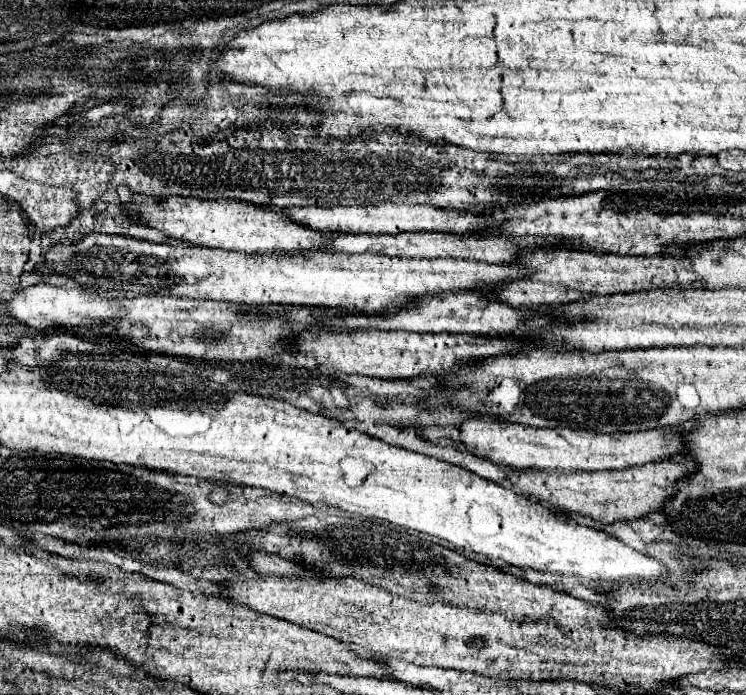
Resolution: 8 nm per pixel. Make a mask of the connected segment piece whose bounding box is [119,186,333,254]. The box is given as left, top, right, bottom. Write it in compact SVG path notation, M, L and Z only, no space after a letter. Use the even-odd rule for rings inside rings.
M119 186L119 198L129 212L139 214L141 222L151 228L163 230L173 238L191 242L195 246L207 248L223 248L223 250L239 250L245 254L301 254L311 250L327 250L327 240L333 236L327 232L313 230L309 226L297 224L285 212L273 210L267 206L259 206L245 200L203 200L203 198L167 198L163 206L155 206L151 198L131 198L127 186Z

